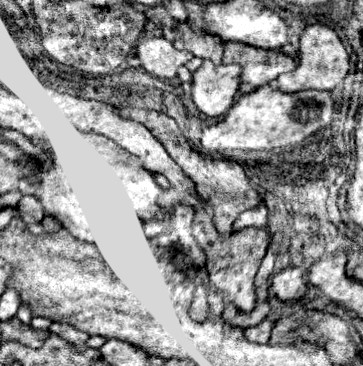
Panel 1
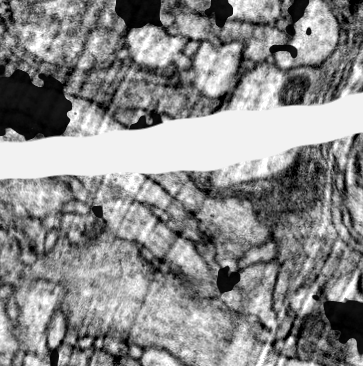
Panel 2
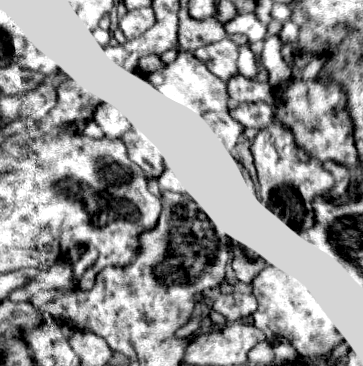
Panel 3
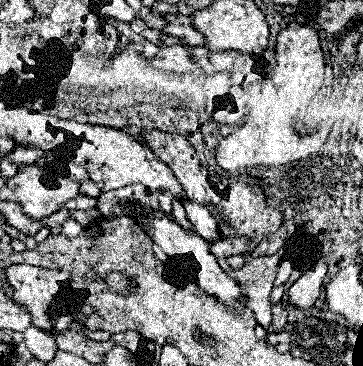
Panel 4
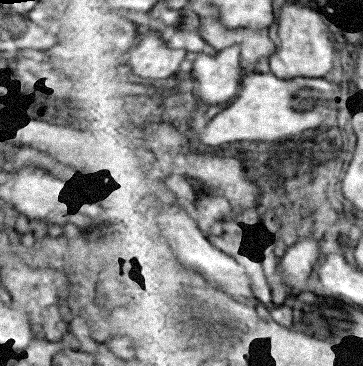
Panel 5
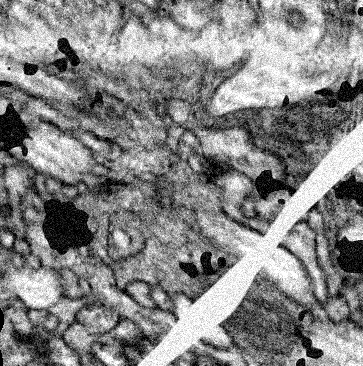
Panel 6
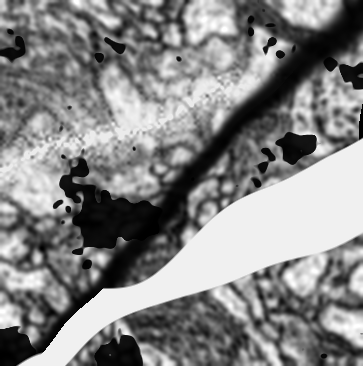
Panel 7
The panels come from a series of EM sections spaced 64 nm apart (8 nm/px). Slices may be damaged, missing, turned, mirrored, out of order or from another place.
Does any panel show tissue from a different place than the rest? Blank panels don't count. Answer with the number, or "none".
3

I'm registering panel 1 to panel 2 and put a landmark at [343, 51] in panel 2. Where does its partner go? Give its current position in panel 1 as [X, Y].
[355, 80]

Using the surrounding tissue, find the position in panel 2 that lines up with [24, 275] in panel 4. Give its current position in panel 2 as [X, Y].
[29, 290]

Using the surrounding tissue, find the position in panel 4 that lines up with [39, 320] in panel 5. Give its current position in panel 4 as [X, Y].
[42, 307]

